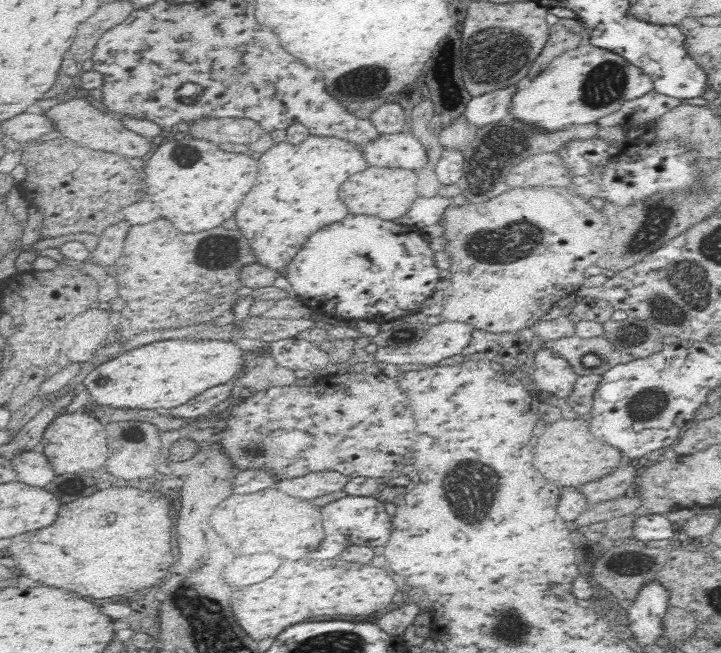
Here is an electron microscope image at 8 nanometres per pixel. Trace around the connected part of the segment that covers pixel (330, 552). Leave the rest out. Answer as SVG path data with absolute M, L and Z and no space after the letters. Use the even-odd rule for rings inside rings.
M352 496L340 498L334 502L321 508L322 521L323 521L323 537L322 544L316 548L318 554L322 554L322 560L330 560L330 558L336 558L338 554L342 554L346 548L350 546L367 546L368 548L376 548L376 546L385 547L390 541L390 537L393 536L393 525L390 514L386 513L384 509L384 503L380 499L376 499L372 496Z

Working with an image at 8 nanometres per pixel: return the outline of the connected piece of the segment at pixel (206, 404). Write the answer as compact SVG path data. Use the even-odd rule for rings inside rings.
M226 384L226 386L216 386L208 392L204 392L202 396L196 396L194 400L186 402L184 406L178 406L178 408L170 408L170 410L162 410L160 414L168 414L168 417L174 417L174 419L184 419L184 420L195 420L196 418L202 418L206 416L214 404L224 404L222 400L224 398L230 398L228 392L232 390L235 386L232 384Z

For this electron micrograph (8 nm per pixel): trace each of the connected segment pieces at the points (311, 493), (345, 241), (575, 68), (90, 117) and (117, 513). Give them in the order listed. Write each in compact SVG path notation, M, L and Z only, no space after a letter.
M314 472L292 480L282 480L278 488L288 496L302 500L314 500L332 492L342 491L351 477L338 472Z
M352 216L338 224L330 224L310 236L290 262L285 276L296 296L315 310L316 316L343 323L351 323L354 318L380 318L380 322L388 320L394 324L408 312L414 312L416 306L428 300L436 288L443 288L436 286L440 270L434 262L434 250L424 236L420 236L420 258L412 258L408 252L416 248L416 234L404 228L408 225L398 226L394 221L376 216Z
M581 45L575 50L564 52L552 61L544 72L531 79L528 88L518 87L514 91L508 112L513 120L528 124L541 134L554 134L568 127L596 123L604 116L616 112L626 101L644 96L655 88L653 80L641 68L610 50L592 45Z
M72 97L58 102L55 101L52 106L54 108L46 108L46 110L50 110L48 116L56 122L54 124L55 130L58 130L60 136L68 137L71 141L74 141L77 146L116 153L128 160L137 157L144 158L152 152L151 147L154 142L151 139L126 128L120 117L117 118L110 113L96 110L95 101Z
M108 488L98 490L88 498L60 506L58 520L52 526L12 538L8 550L18 574L24 572L30 580L42 586L78 592L80 596L100 600L150 588L158 580L162 580L170 564L174 562L170 530L172 530L170 506L164 500L164 496L154 496L152 492L144 492L138 488Z

